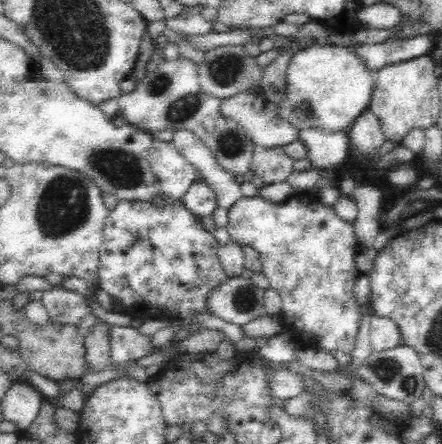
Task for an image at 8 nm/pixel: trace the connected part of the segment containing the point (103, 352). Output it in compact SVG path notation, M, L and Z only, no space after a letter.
M95 320L95 323L85 333L85 347L87 358L90 359L93 371L101 371L105 366L112 363L110 359L111 323Z

